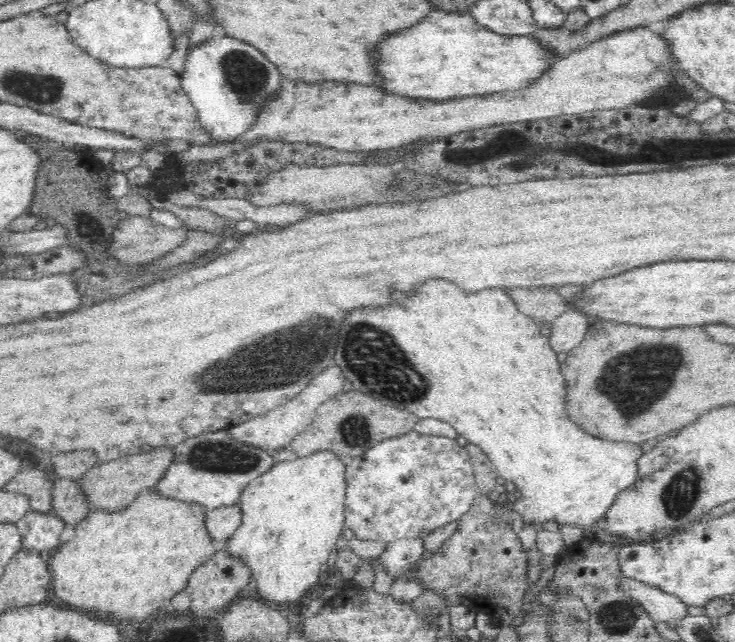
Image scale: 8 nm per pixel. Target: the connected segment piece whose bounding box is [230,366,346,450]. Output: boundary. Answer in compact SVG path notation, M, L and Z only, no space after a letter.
M330 366L322 374L318 374L314 380L311 380L308 383L308 388L304 388L300 394L294 396L294 400L290 400L290 402L280 406L280 408L276 408L276 410L272 410L272 412L266 412L264 416L256 416L256 418L252 418L246 424L238 424L238 426L230 428L230 436L240 440L240 442L248 442L248 444L252 444L256 448L264 448L264 450L268 450L268 448L282 448L282 446L291 444L296 434L304 432L308 425L312 424L317 408L342 390L344 380L346 378L342 376L340 368L338 366Z

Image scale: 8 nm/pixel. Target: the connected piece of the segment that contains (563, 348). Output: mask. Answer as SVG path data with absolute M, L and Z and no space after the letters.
M568 306L566 312L554 319L551 325L549 341L552 350L567 353L584 340L590 322L582 312Z

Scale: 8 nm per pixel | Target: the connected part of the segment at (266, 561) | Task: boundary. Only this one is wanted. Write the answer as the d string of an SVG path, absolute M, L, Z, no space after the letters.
M318 450L318 452L312 452L310 456L304 456L304 458L296 458L296 460L286 460L286 462L280 462L280 464L274 464L268 472L264 472L264 474L260 474L258 478L251 480L242 491L238 503L242 510L242 524L240 528L232 534L229 541L225 543L225 546L228 548L227 551L231 552L232 556L237 556L250 567L252 578L256 581L256 592L258 596L266 602L270 602L282 608L302 606L302 604L298 604L298 602L302 602L304 593L319 581L322 564L332 562L334 557L332 550L336 550L337 541L342 538L342 530L346 527L345 492L347 489L347 480L344 470L346 470L344 462L340 460L340 456L334 454L333 450Z

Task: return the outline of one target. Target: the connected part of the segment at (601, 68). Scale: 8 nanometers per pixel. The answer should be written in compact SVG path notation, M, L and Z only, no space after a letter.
M636 27L628 29L626 32L618 32L618 34L612 34L602 40L594 42L592 45L588 45L584 49L578 50L568 57L555 60L551 68L544 72L540 79L530 82L526 88L518 88L518 90L504 90L504 92L494 92L494 94L484 94L483 96L468 96L460 99L446 100L442 102L434 102L432 100L408 100L405 98L398 98L398 96L391 96L391 94L380 92L380 88L376 86L362 86L362 84L340 84L340 82L306 82L305 80L288 80L282 78L280 80L280 88L277 92L265 103L265 106L258 112L256 116L256 122L240 136L236 136L234 140L228 140L232 144L242 144L242 142L252 142L252 140L262 141L280 141L287 143L308 143L318 144L322 147L330 147L339 151L346 152L365 152L370 153L374 150L386 150L386 148L400 148L400 146L408 146L408 144L414 144L414 142L422 142L422 140L438 140L444 138L444 136L450 136L450 134L458 134L458 132L476 130L478 128L486 128L486 126L498 126L499 124L512 124L518 122L528 122L534 120L542 120L546 118L554 118L562 115L580 115L586 112L594 110L611 110L611 109L624 109L630 106L642 104L642 100L652 92L658 92L658 90L664 90L668 88L670 84L675 84L677 81L675 76L671 73L674 66L673 57L671 56L670 50L668 49L667 43L664 38L661 38L659 32L652 31L651 27Z

